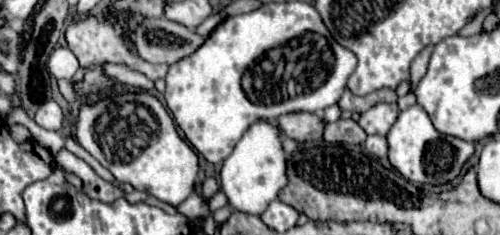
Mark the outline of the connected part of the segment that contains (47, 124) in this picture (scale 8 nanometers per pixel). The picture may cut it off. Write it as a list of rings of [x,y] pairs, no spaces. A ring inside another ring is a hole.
[[[46,101],[44,105],[40,105],[39,110],[38,115],[34,117],[36,123],[41,124],[46,129],[50,129],[50,131],[60,131],[62,129],[64,111],[60,109],[60,105],[56,101]],[[41,111],[44,115],[39,115]]]

